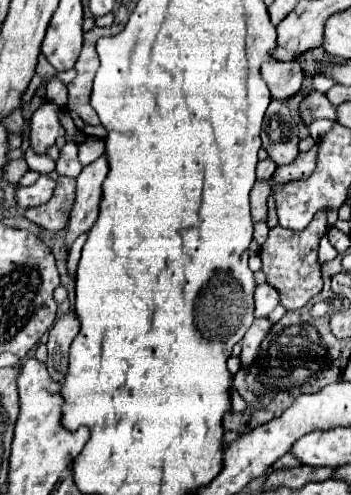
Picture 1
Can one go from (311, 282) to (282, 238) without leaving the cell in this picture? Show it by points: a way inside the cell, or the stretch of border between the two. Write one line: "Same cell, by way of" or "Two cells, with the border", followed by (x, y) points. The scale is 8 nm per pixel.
Same cell, by way of (298, 282)

